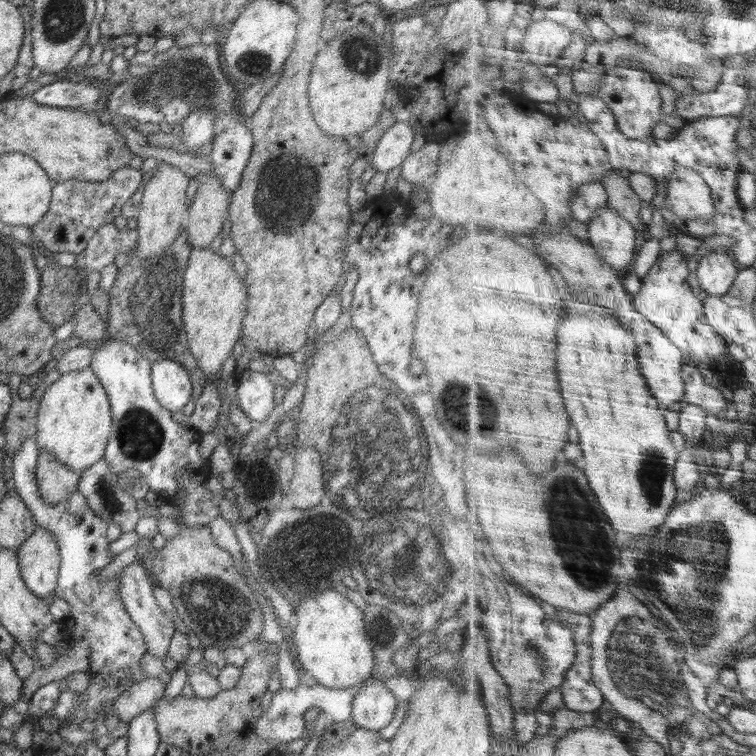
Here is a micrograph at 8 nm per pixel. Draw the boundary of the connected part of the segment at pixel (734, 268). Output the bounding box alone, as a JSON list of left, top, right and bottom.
[698,251,742,297]

